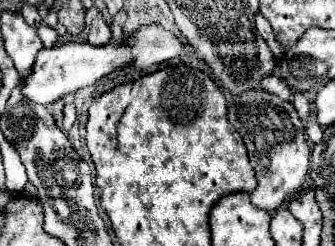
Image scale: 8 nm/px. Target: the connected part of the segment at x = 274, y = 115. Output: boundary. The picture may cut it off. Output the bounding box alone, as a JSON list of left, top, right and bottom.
[228,90,310,212]

